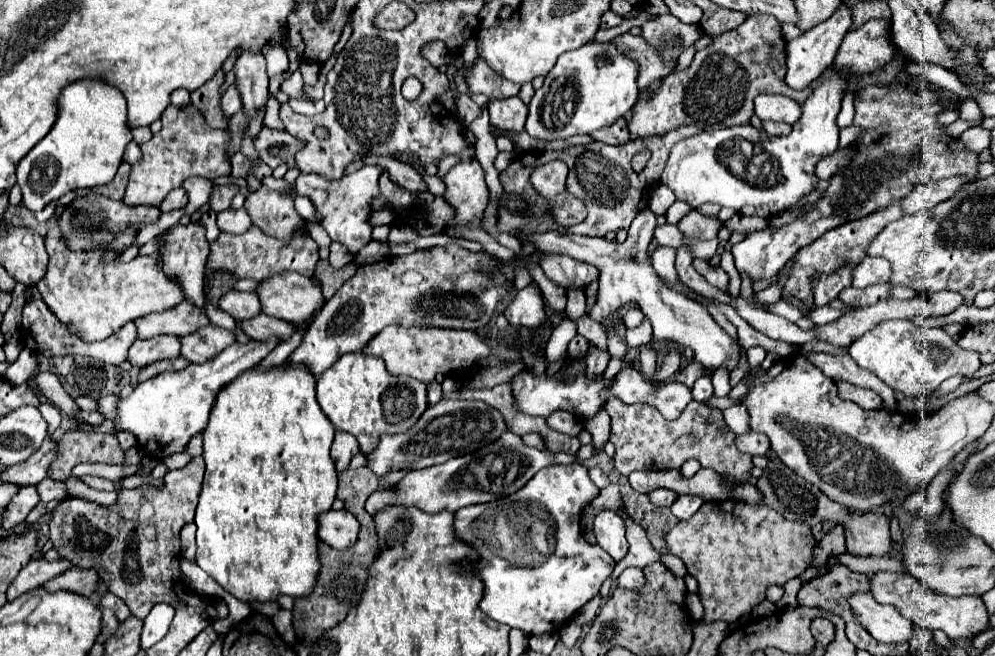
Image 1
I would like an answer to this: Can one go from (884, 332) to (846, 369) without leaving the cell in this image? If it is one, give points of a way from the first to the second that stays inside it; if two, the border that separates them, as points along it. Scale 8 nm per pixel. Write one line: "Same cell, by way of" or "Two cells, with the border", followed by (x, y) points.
Two cells, with the border (848, 350), (850, 356), (859, 367), (872, 371), (882, 382), (885, 382), (891, 389), (894, 389), (898, 396)

